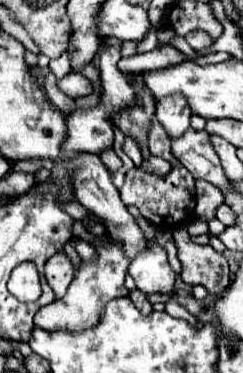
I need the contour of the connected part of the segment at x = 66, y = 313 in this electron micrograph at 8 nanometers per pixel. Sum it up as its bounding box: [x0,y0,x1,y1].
[35,238,129,330]

